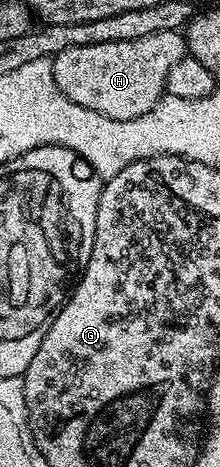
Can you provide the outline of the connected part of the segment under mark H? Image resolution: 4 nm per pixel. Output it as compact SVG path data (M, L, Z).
M181 31L148 34L148 38L136 38L132 42L100 42L100 46L76 46L72 50L64 50L53 57L56 86L76 106L84 106L84 110L96 110L96 114L104 114L117 120L140 118L140 114L148 114L166 90L168 70L176 66L183 56L187 55L186 37Z

